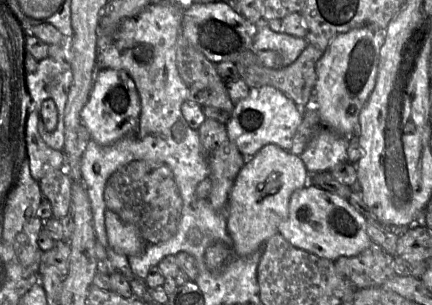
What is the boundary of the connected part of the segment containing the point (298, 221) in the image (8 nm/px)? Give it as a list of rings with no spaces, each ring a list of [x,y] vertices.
[[[309,183],[292,193],[289,200],[288,215],[279,224],[278,233],[295,247],[334,262],[341,256],[356,256],[372,243],[366,229],[364,216],[347,199],[326,191],[313,183]]]

